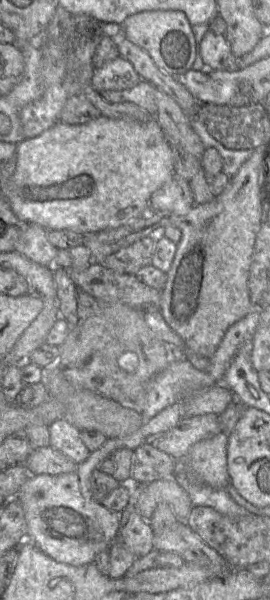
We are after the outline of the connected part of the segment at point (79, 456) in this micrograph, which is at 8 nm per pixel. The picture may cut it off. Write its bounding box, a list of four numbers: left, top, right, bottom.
[48,418,91,464]

